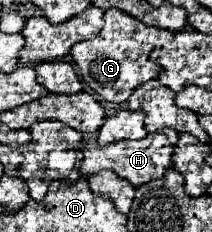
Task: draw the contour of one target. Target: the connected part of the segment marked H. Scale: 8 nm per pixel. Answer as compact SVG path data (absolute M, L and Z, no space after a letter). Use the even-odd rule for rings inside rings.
M167 128L163 132L154 132L148 134L142 140L120 140L120 142L112 142L106 146L92 146L88 148L88 142L82 142L80 150L84 154L82 162L80 162L80 176L88 178L96 172L100 172L102 168L108 168L112 172L116 172L118 176L126 178L128 182L132 182L134 186L142 186L158 176L164 174L166 168L170 168L170 156L174 152L174 148L178 142L179 133L174 129Z

